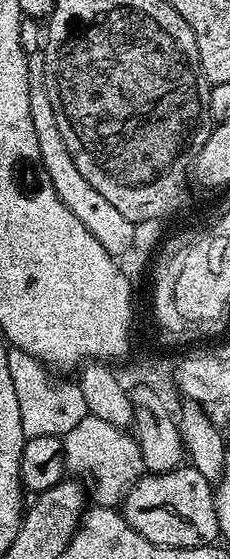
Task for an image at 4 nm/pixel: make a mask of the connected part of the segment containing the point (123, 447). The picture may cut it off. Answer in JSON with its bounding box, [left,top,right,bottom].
[62,415,144,506]

